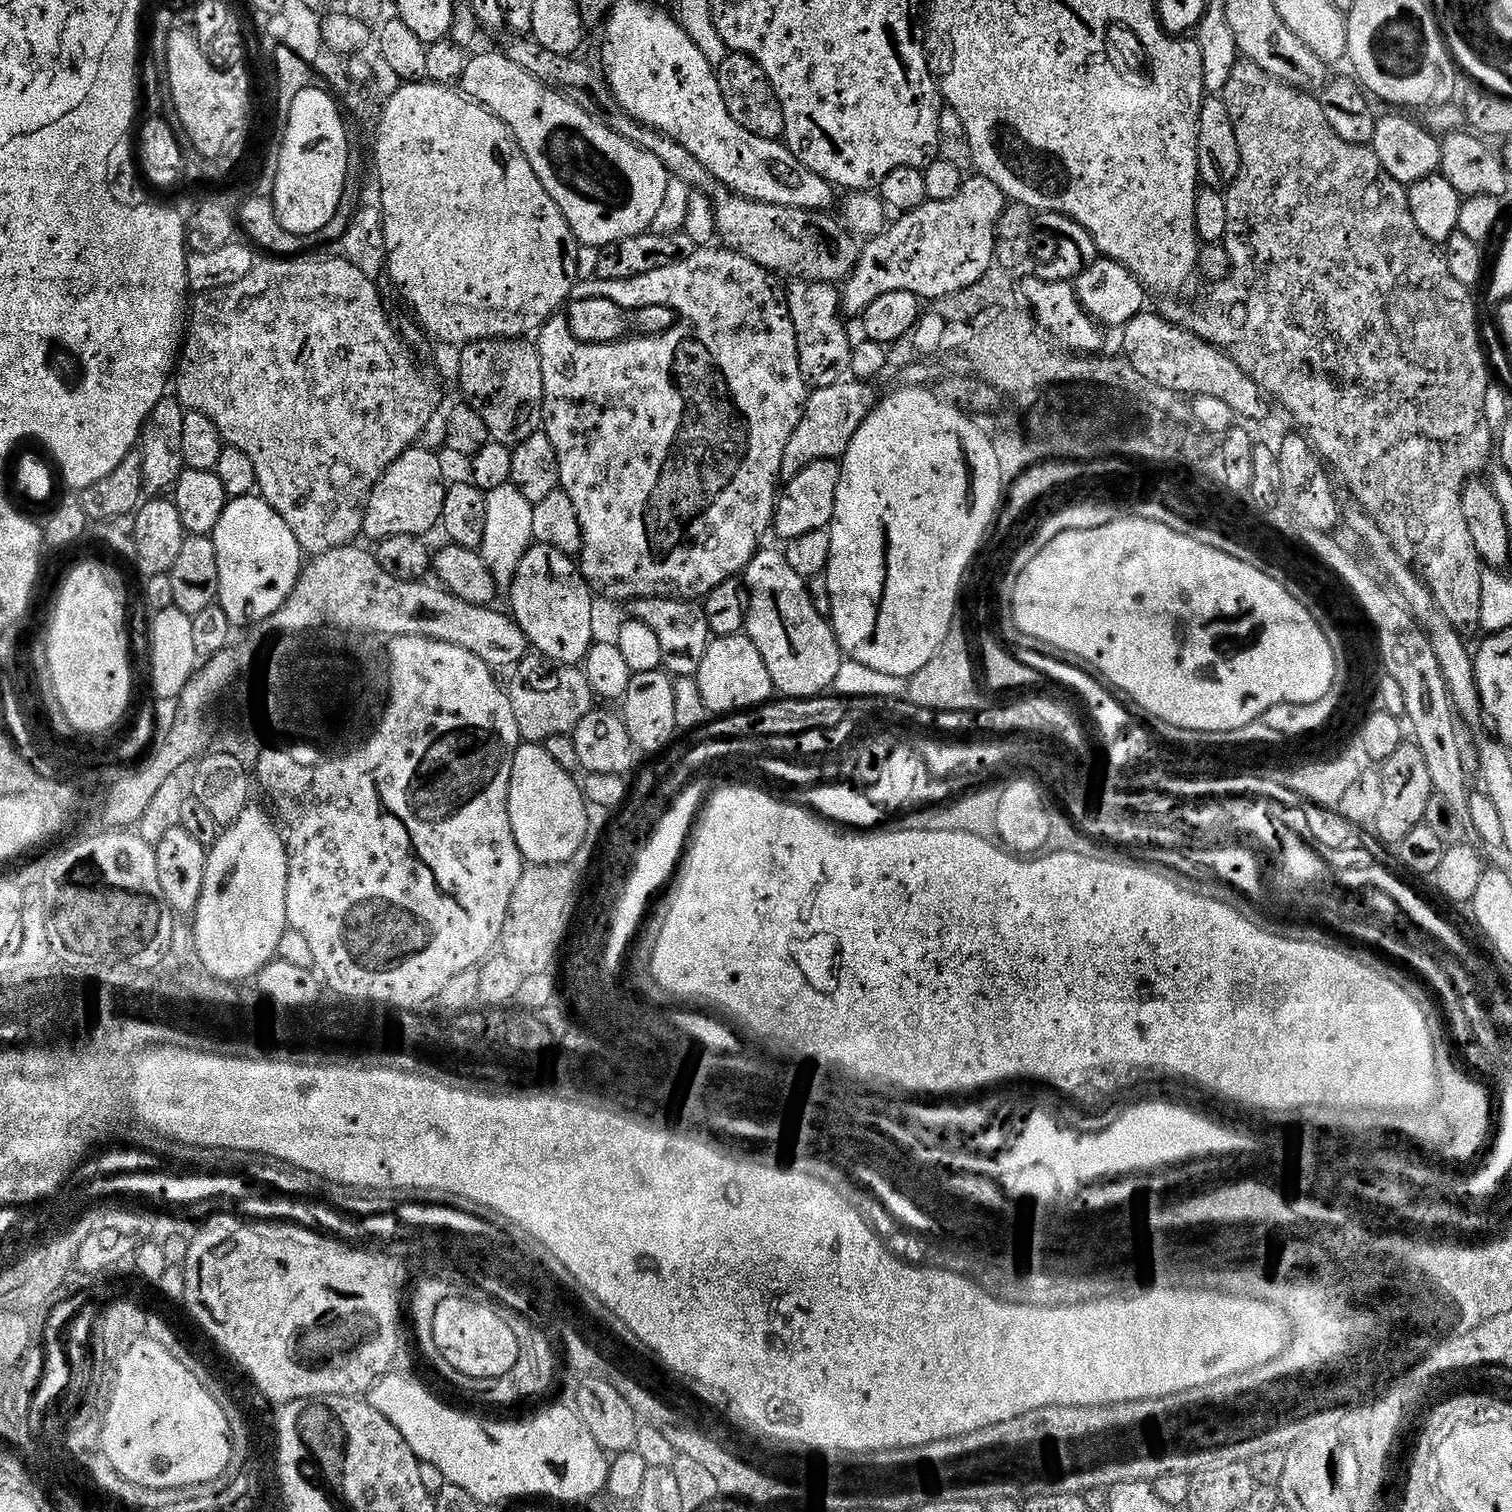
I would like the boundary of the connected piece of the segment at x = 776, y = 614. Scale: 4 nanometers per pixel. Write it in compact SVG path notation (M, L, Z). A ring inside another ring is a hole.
M757 551L746 569L748 619L746 635L758 646L762 662L770 672L772 687L777 693L794 700L827 693L838 674L842 659L836 633L827 619L820 617L805 577L794 574L783 551Z

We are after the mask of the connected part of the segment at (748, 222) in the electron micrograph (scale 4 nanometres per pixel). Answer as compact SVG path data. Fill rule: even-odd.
M531 38L512 39L516 40L510 41L508 48L506 47L506 55L510 58L510 62L522 66L522 70L526 70L526 74L538 78L538 82L542 82L547 88L553 88L555 92L567 96L570 102L574 102L574 106L586 110L586 114L590 114L590 118L602 122L602 126L614 130L622 138L629 140L631 144L636 144L642 150L654 154L654 158L658 158L658 162L662 162L662 166L666 166L669 177L676 179L677 176L682 183L689 184L692 190L707 196L712 201L712 219L716 222L715 235L718 240L720 236L719 243L723 247L744 255L773 275L788 276L787 279L800 282L822 281L824 283L838 284L841 283L840 280L847 275L850 276L855 271L856 263L859 260L859 243L848 235L847 229L835 217L830 218L828 216L830 214L826 212L758 203L756 200L748 200L744 196L736 195L725 184L718 182L718 178L710 175L702 166L702 162L698 162L698 158L694 158L694 154L690 154L690 150L678 146L678 142L674 138L670 138L661 132L655 132L654 129L639 124L634 117L626 115L621 110L616 96L609 91L607 81L597 69L595 72L590 65L583 64L580 58L576 56L554 54L550 50L546 50L546 46L542 46L537 40Z

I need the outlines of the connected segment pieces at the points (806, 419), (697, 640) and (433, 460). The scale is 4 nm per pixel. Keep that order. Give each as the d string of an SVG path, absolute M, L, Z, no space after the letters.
M852 378L834 386L817 388L805 402L805 410L797 429L788 439L782 458L780 475L785 481L793 480L806 466L819 460L839 461L850 446L854 434L858 434L864 420L878 403L878 395L863 379Z
M641 596L627 605L627 615L653 630L661 646L662 665L673 677L695 677L710 643L708 623L703 607L687 600L670 600L667 596Z
M413 446L407 452L403 452L396 461L384 472L384 477L376 483L372 489L364 510L363 535L369 536L372 542L379 542L391 536L418 536L427 537L427 532L441 523L443 514L444 495L446 481L444 482L444 468L440 460L432 452L427 452L421 446Z

